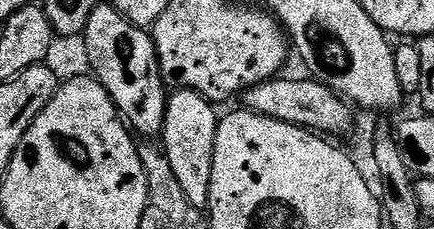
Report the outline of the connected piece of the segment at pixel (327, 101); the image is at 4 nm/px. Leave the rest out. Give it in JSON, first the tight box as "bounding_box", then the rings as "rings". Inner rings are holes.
{"bounding_box":[244,77,353,137],"rings":[[[274,77],[265,83],[256,83],[244,92],[244,106],[263,117],[271,117],[275,121],[290,123],[296,127],[306,128],[325,137],[345,135],[353,127],[353,115],[350,104],[335,94],[330,87],[318,83],[312,77],[305,79],[281,79]]]}

